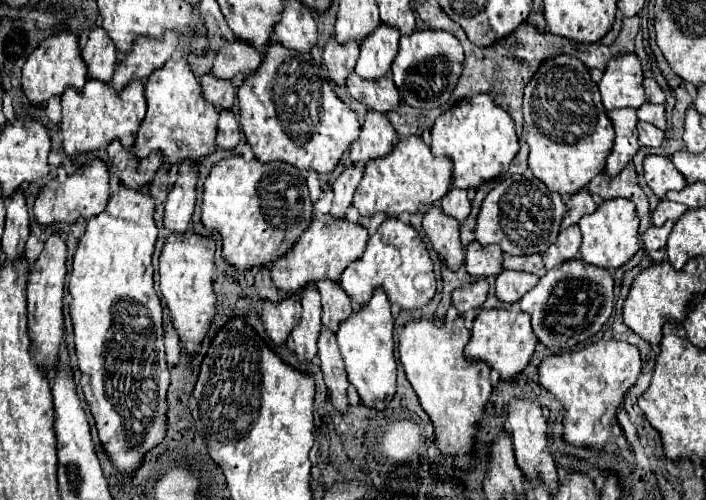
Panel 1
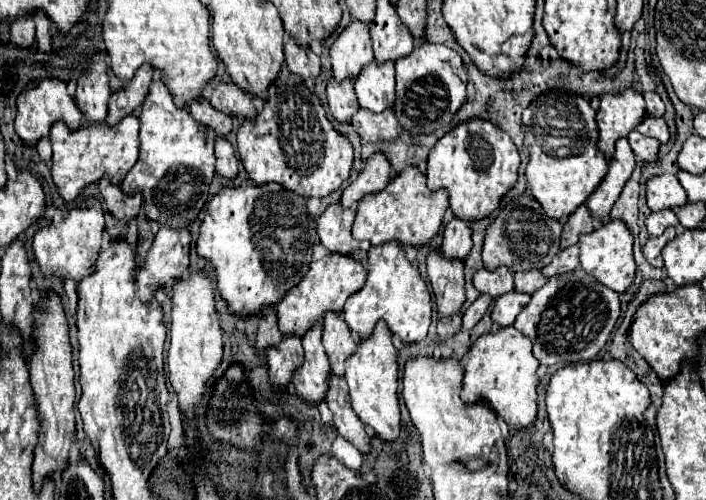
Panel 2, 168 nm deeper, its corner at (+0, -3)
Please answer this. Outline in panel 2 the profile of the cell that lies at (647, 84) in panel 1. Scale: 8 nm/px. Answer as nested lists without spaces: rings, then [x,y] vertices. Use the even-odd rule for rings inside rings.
[[[655,91],[643,93],[643,99],[645,99],[645,103],[647,103],[647,115],[651,115],[651,117],[663,117],[663,113],[665,113],[665,103],[661,101],[661,97],[659,97]]]

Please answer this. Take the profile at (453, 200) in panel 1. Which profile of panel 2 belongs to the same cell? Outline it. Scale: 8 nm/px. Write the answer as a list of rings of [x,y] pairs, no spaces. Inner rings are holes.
[[[451,219],[451,223],[445,227],[445,235],[443,235],[443,247],[441,253],[445,255],[445,259],[459,259],[465,261],[469,251],[471,251],[471,229],[469,223],[459,221],[459,219]]]

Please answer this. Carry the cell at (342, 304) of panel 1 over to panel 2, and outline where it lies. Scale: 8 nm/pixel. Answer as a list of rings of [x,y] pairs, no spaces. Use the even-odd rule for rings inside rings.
[[[329,313],[323,321],[323,347],[327,351],[331,373],[343,377],[345,375],[345,361],[349,355],[355,355],[357,351],[357,339],[349,331],[347,323],[343,321],[343,315]]]

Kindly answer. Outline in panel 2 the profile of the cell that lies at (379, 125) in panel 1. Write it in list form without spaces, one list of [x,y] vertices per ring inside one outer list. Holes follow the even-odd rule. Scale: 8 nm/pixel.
[[[381,153],[371,155],[363,163],[363,171],[357,175],[357,179],[353,183],[349,183],[349,187],[343,191],[343,197],[341,197],[343,209],[357,205],[365,195],[383,191],[389,183],[389,177],[391,177],[391,165],[389,165],[387,157]]]

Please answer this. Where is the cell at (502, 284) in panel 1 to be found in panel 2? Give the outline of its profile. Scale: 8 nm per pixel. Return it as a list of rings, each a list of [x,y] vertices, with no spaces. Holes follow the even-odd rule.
[[[511,291],[511,293],[505,293],[501,295],[495,305],[493,305],[493,311],[491,311],[491,319],[493,323],[497,323],[499,327],[509,327],[515,323],[515,317],[527,307],[529,303],[529,295],[525,293],[517,293],[517,291]]]

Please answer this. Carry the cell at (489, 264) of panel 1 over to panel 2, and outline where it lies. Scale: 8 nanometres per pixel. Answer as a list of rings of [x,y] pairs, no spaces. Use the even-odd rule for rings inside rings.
[[[499,267],[493,273],[487,269],[481,269],[473,277],[473,285],[477,287],[479,293],[485,293],[491,299],[497,299],[499,295],[513,291],[513,275],[507,267]]]

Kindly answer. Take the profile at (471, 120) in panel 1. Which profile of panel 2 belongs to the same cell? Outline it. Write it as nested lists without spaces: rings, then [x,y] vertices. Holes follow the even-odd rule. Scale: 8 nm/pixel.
[[[471,119],[465,123],[465,127],[453,127],[439,143],[431,149],[429,153],[429,163],[427,163],[427,185],[433,191],[445,189],[449,193],[449,207],[453,215],[461,221],[477,221],[489,217],[501,203],[501,199],[507,195],[509,189],[515,187],[517,183],[517,171],[519,171],[519,153],[511,141],[511,137],[495,127],[491,121],[483,119]]]

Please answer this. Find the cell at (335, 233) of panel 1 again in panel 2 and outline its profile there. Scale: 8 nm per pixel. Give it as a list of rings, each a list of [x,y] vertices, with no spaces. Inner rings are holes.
[[[327,253],[321,261],[313,261],[311,269],[307,275],[301,279],[297,287],[293,287],[285,299],[275,307],[277,309],[277,319],[279,319],[279,331],[283,335],[305,335],[311,327],[319,323],[319,319],[325,313],[341,313],[345,301],[357,293],[367,279],[365,267],[351,259],[349,255],[337,255],[337,253]]]

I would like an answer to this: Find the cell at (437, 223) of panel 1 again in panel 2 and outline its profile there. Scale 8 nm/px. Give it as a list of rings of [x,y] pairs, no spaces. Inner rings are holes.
[[[435,251],[427,259],[427,275],[439,315],[457,315],[461,311],[461,305],[465,303],[463,263],[457,259],[443,259],[443,255]]]

